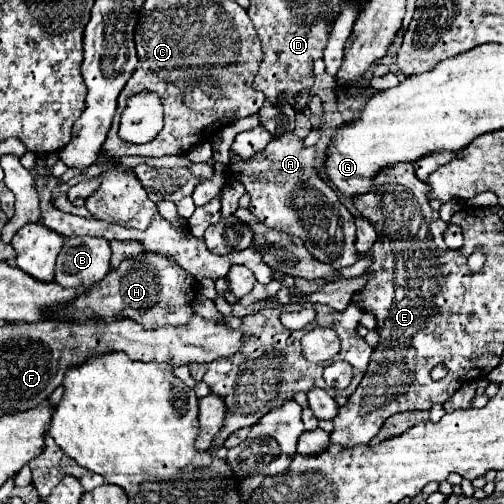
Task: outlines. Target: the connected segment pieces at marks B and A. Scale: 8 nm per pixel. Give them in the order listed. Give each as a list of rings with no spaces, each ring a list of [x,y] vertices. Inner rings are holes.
[[[68,238],[56,260],[54,280],[62,288],[90,288],[110,270],[110,246],[104,238]]]
[[[288,132],[274,138],[266,150],[250,162],[236,156],[228,168],[228,176],[244,184],[250,194],[250,212],[262,224],[302,238],[316,260],[334,268],[346,268],[358,260],[358,252],[354,250],[354,216],[346,210],[330,184],[320,178],[314,166],[314,146],[306,148],[300,138]]]

